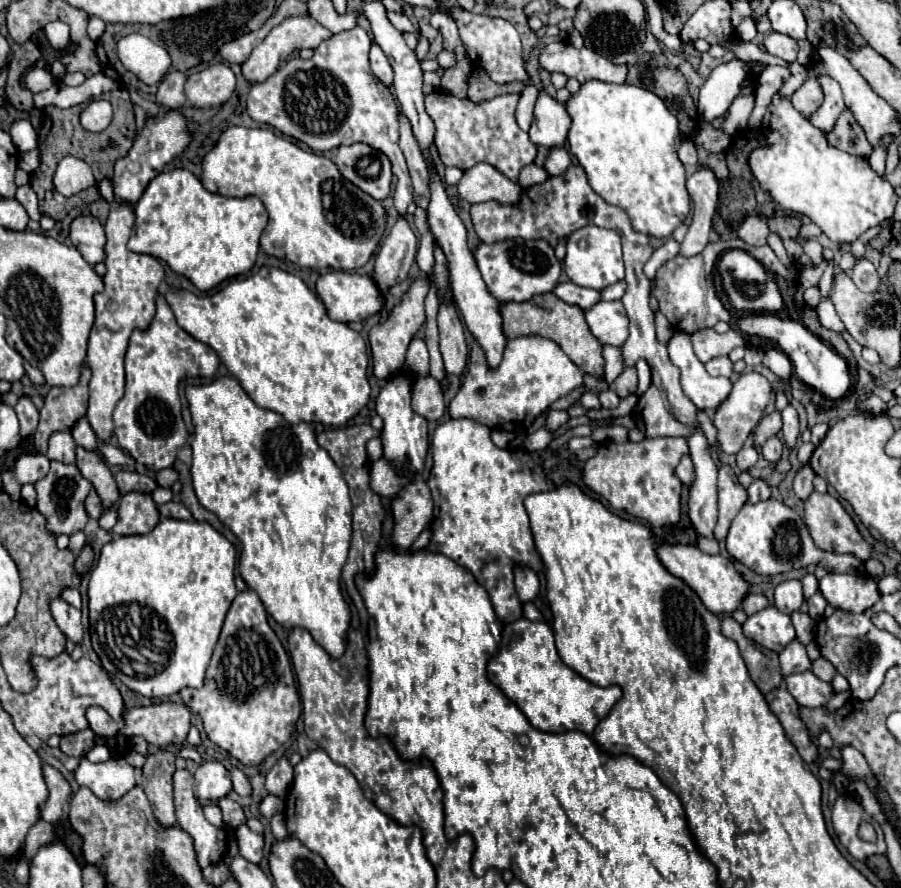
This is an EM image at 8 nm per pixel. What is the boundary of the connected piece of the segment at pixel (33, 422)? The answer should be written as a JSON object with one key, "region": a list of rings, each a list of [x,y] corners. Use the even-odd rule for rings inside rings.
{"region":[[[22,395],[16,403],[16,415],[20,419],[20,435],[28,437],[34,433],[36,425],[38,425],[38,409],[32,403],[32,399],[28,395]]]}

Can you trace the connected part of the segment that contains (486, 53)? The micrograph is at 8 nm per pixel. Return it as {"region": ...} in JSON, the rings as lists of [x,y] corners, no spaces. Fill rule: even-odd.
{"region":[[[454,9],[450,15],[454,17],[458,31],[460,31],[460,39],[466,47],[466,53],[476,67],[486,69],[486,73],[496,83],[506,83],[506,81],[524,81],[526,83],[528,81],[528,73],[524,69],[524,59],[522,59],[520,35],[512,23],[498,19],[498,17],[474,15],[464,9]]]}

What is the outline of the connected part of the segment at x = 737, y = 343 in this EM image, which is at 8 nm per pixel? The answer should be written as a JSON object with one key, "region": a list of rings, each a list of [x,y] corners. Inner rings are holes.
{"region":[[[702,329],[692,333],[692,343],[694,343],[694,353],[702,363],[708,363],[714,357],[728,355],[736,347],[746,347],[746,339],[730,329],[726,333],[716,333],[714,329]]]}

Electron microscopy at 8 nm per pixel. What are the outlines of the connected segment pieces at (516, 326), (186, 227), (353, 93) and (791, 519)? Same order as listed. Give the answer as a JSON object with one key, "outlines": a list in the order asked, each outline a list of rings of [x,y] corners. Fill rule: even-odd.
{"outlines":[[[[554,293],[536,295],[524,303],[504,303],[502,305],[502,319],[504,319],[504,333],[508,339],[540,335],[558,343],[568,359],[580,367],[582,373],[602,379],[604,377],[604,357],[602,357],[602,343],[588,331],[588,323],[584,319],[584,311],[576,305],[568,305],[558,299]]],[[[172,169],[156,175],[134,205],[134,215],[136,223],[128,241],[128,249],[162,259],[172,271],[188,277],[200,291],[208,291],[230,277],[250,273],[260,249],[260,235],[268,223],[266,207],[258,197],[224,197],[210,193],[188,169]]],[[[356,25],[320,43],[310,59],[290,59],[272,77],[250,87],[248,115],[306,143],[314,151],[330,151],[342,143],[368,143],[382,151],[390,159],[392,173],[398,179],[394,205],[404,215],[412,201],[412,183],[398,147],[398,105],[388,87],[372,75],[368,61],[370,45],[370,35]]],[[[776,499],[746,503],[732,521],[726,537],[726,549],[734,559],[742,561],[748,569],[760,575],[776,575],[796,567],[806,567],[810,563],[818,563],[820,557],[820,549],[814,545],[798,513]]]]}

